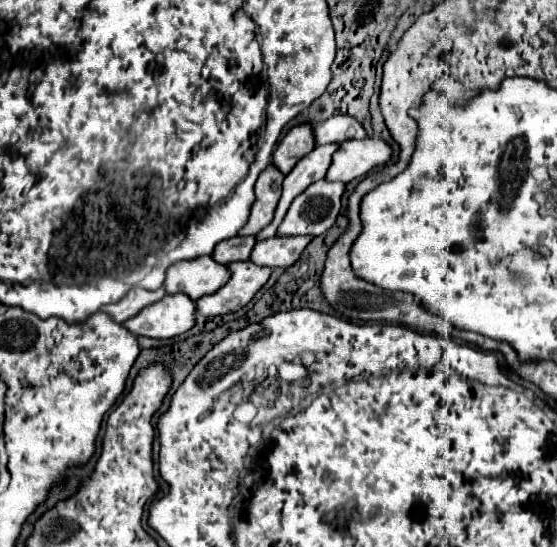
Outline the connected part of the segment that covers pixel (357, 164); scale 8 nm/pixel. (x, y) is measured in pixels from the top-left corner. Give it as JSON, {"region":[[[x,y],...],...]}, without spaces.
{"region":[[[379,138],[347,140],[335,152],[325,180],[347,184],[355,178],[365,176],[369,170],[387,164],[389,158],[391,158],[389,144],[385,144]]]}

